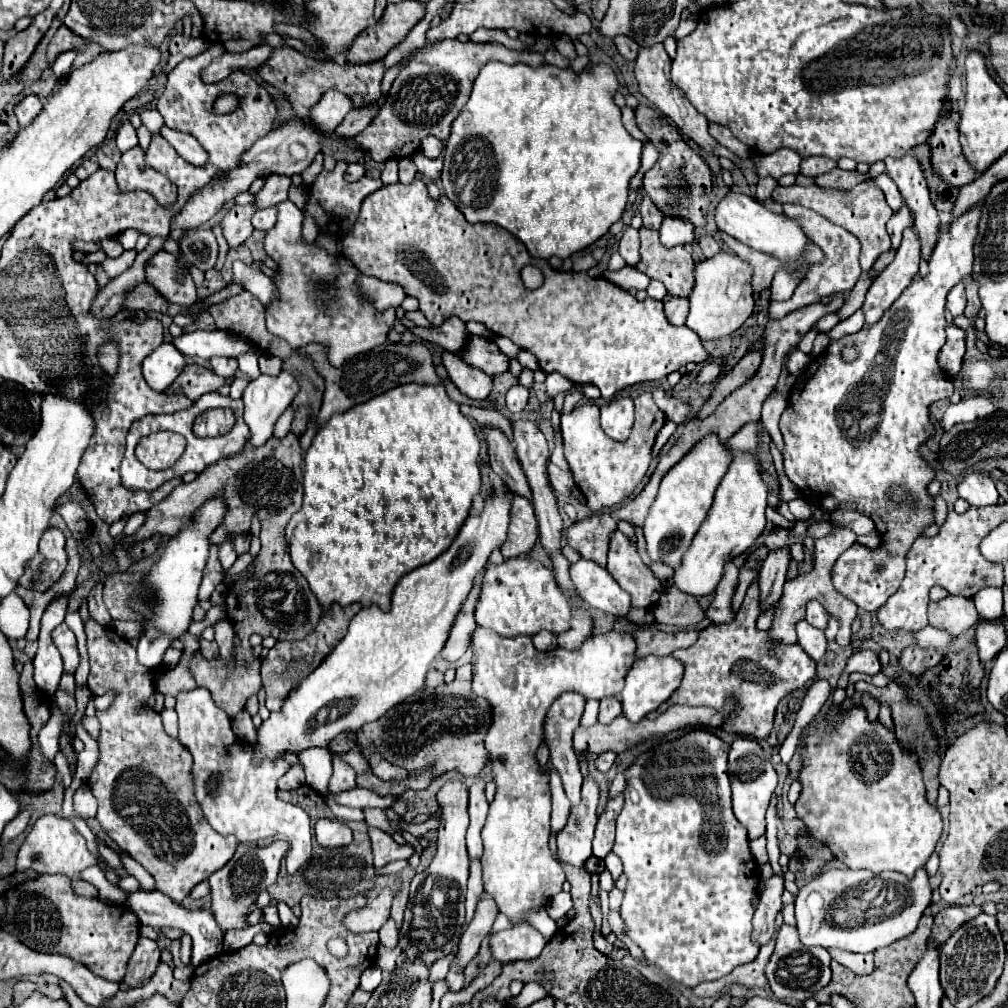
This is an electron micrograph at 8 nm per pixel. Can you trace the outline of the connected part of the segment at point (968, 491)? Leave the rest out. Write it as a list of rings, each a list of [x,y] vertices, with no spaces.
[[[970,472],[958,482],[958,496],[968,500],[970,506],[988,506],[998,502],[994,480],[984,472]]]

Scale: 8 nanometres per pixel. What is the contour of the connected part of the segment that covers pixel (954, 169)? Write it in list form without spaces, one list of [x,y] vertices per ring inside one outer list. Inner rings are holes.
[[[946,114],[936,122],[928,142],[932,144],[932,162],[940,174],[954,186],[964,186],[976,178],[976,172],[964,158],[958,136],[958,118]]]

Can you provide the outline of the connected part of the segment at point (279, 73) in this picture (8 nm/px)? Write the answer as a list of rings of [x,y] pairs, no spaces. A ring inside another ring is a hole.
[[[280,46],[280,48],[274,48],[274,52],[270,54],[270,60],[266,60],[266,64],[262,64],[262,68],[256,68],[256,72],[264,82],[268,82],[270,86],[274,86],[282,94],[286,94],[296,116],[308,118],[310,108],[322,98],[322,94],[326,90],[344,92],[354,102],[354,108],[362,108],[370,102],[376,102],[382,94],[380,84],[382,84],[382,76],[384,76],[384,62],[380,60],[380,62],[360,64],[360,66],[352,66],[352,64],[340,66],[336,62],[330,64],[328,60],[306,58],[290,46]]]

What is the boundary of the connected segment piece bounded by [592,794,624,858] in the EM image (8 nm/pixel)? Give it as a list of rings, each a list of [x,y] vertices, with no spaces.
[[[618,794],[614,800],[608,800],[604,812],[600,814],[600,820],[596,824],[594,842],[592,842],[596,858],[606,858],[606,854],[614,846],[614,822],[616,822],[618,812],[622,810],[622,804],[624,804],[622,794]]]

